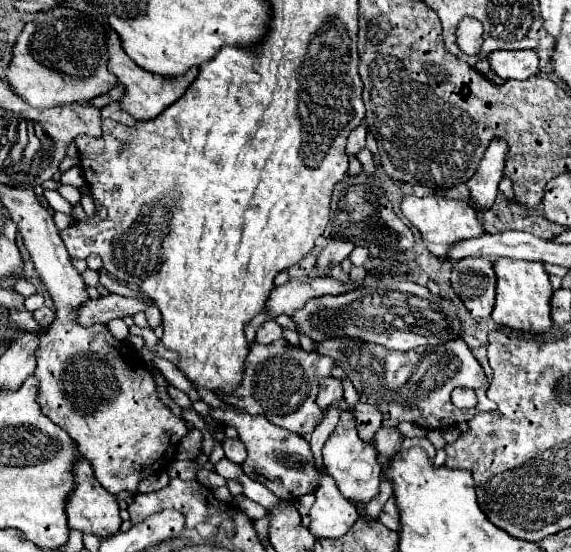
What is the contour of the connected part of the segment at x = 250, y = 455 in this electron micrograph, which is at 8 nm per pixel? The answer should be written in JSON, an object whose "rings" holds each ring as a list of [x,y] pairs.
{"rings":[[[211,409],[211,417],[239,431],[239,439],[247,447],[247,459],[241,465],[243,473],[249,479],[269,487],[279,499],[283,501],[299,499],[301,495],[311,491],[309,487],[317,487],[319,471],[313,467],[313,455],[311,455],[309,443],[303,437],[291,435],[289,431],[267,421],[263,415],[249,415],[235,409]]]}

